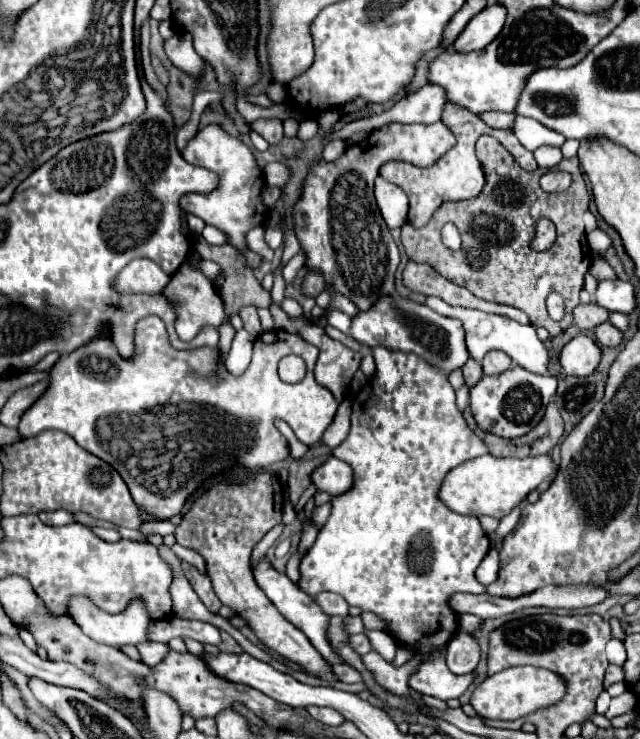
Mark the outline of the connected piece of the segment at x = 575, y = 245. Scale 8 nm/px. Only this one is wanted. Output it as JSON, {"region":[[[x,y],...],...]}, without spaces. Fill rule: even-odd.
{"region":[[[482,136],[478,140],[478,144],[476,144],[476,154],[478,154],[478,158],[480,158],[480,162],[484,166],[484,174],[486,174],[486,184],[484,184],[482,192],[476,198],[472,198],[472,200],[458,200],[458,202],[442,204],[434,212],[432,220],[424,228],[404,226],[404,230],[402,230],[404,232],[404,250],[406,250],[410,260],[430,264],[444,278],[452,280],[454,284],[460,284],[460,286],[468,288],[474,296],[490,300],[490,302],[514,306],[514,308],[526,312],[534,326],[544,326],[550,332],[550,336],[558,336],[568,326],[572,326],[572,308],[576,308],[580,304],[578,294],[580,294],[582,284],[584,284],[584,274],[588,272],[590,262],[592,262],[590,248],[588,248],[586,234],[584,234],[584,222],[582,222],[582,214],[590,206],[590,194],[586,190],[586,182],[582,178],[582,172],[580,172],[580,166],[578,166],[578,158],[568,158],[568,160],[564,158],[558,164],[560,170],[566,170],[566,172],[572,174],[570,188],[564,190],[564,192],[546,194],[540,188],[540,184],[538,184],[538,180],[542,176],[542,168],[538,168],[534,172],[522,170],[516,164],[516,160],[510,156],[510,152],[506,152],[506,148],[496,138]],[[540,218],[548,218],[556,226],[556,242],[546,252],[534,252],[530,248],[530,242],[532,242],[534,232],[536,232],[536,222]],[[446,222],[456,224],[456,228],[462,234],[462,248],[458,252],[452,252],[450,248],[446,248],[442,244],[440,232],[442,232],[442,226]],[[554,290],[560,292],[564,296],[564,300],[566,300],[566,316],[564,316],[562,322],[550,320],[548,310],[546,310],[546,296],[550,292],[554,292]]]}

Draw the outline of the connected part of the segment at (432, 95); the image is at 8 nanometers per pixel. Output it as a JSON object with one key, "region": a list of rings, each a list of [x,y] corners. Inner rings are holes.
{"region":[[[426,84],[404,98],[400,98],[390,110],[386,110],[380,116],[357,120],[346,124],[342,130],[328,137],[326,144],[336,138],[348,139],[353,133],[380,128],[386,122],[400,122],[400,124],[434,124],[440,120],[444,104],[446,104],[446,92],[440,86]]]}

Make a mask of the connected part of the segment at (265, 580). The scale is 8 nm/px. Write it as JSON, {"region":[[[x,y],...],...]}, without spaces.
{"region":[[[264,556],[262,560],[258,560],[254,566],[252,566],[252,574],[254,574],[254,580],[256,584],[260,584],[260,588],[264,590],[264,594],[270,598],[270,602],[280,610],[280,614],[284,614],[296,628],[300,628],[308,640],[314,644],[314,648],[330,662],[330,664],[336,664],[340,662],[340,658],[334,654],[334,650],[330,648],[328,644],[328,638],[326,638],[326,626],[328,626],[328,616],[320,610],[320,606],[314,602],[312,596],[304,594],[286,574],[280,574],[278,570],[274,570],[274,566],[270,564],[270,560]]]}

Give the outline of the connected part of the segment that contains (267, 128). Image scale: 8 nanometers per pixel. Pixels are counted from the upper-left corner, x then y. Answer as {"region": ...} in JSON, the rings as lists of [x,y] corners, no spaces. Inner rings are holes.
{"region":[[[260,119],[253,122],[250,128],[259,133],[270,145],[280,142],[283,134],[283,121],[279,119]]]}

